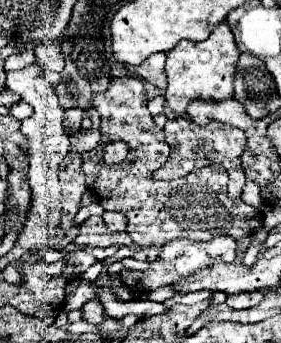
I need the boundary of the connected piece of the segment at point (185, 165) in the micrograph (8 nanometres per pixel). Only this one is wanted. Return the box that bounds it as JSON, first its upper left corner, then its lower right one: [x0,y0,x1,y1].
[154,116,247,198]

